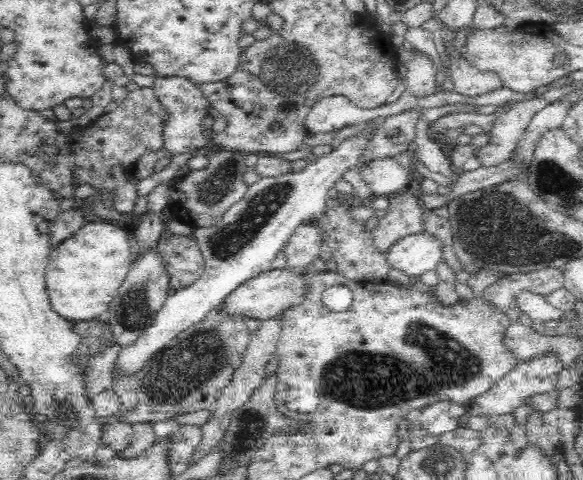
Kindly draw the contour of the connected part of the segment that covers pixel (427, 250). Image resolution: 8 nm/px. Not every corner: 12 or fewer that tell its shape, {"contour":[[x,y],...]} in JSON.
{"contour":[[433,235],[399,239],[384,256],[397,273],[416,277],[437,267]]}

